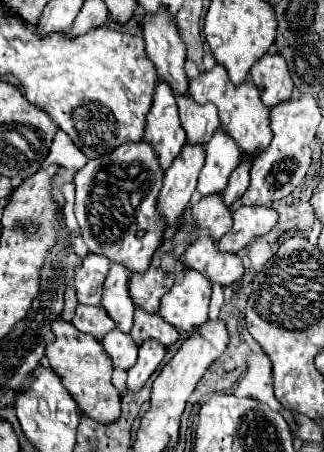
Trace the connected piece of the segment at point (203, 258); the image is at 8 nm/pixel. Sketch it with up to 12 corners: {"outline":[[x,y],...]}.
{"outline":[[204,236],[182,264],[212,284],[230,286],[244,274],[240,256],[220,254]]}

